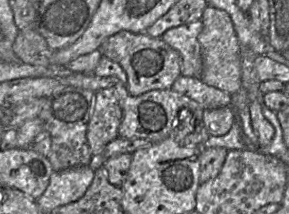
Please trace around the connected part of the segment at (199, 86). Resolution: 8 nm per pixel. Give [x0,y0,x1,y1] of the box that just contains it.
[171,75,232,110]

